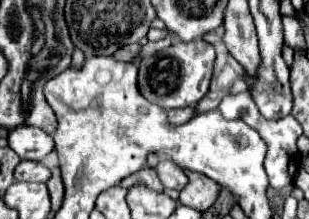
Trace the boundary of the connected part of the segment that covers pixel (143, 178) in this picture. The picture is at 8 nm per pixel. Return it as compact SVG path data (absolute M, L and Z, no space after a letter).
M144 167L144 169L140 169L138 173L126 177L120 185L126 189L130 189L130 187L134 187L134 185L144 185L144 187L150 187L152 191L164 191L164 187L162 187L156 171L152 171L152 169L148 169L148 167Z

